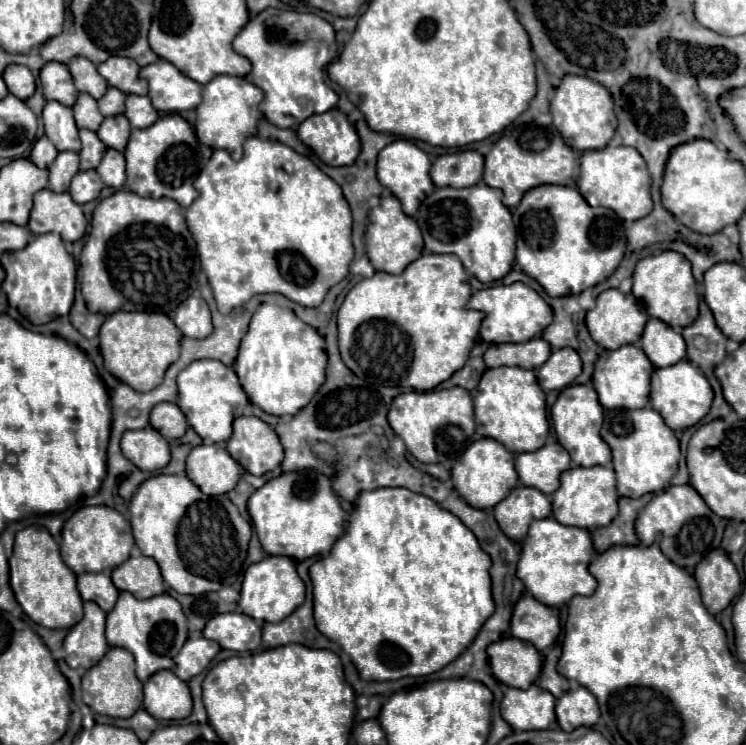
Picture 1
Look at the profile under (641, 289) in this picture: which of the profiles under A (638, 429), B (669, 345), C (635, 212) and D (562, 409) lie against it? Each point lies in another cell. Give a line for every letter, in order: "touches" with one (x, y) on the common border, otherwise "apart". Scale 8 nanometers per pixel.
A: apart
B: touches (665, 323)
C: apart
D: apart

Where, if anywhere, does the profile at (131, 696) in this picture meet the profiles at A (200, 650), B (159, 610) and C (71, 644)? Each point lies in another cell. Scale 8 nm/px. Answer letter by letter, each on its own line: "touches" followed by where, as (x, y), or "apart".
A: apart
B: touches (134, 660)
C: touches (98, 661)

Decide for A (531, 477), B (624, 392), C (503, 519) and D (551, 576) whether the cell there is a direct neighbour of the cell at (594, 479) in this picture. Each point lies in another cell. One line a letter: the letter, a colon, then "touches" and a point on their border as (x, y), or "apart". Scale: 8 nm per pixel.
A: touches (559, 479)
B: apart
C: touches (550, 504)
D: touches (568, 525)

